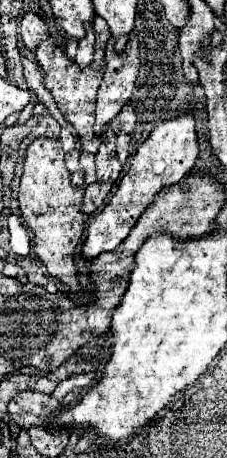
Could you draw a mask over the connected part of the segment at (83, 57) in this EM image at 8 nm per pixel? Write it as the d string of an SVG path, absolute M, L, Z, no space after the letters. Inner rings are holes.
M87 24L87 36L83 40L79 40L79 46L77 46L77 56L75 56L75 62L79 68L85 68L91 64L93 60L93 42L95 42L95 34L93 34L93 26Z

